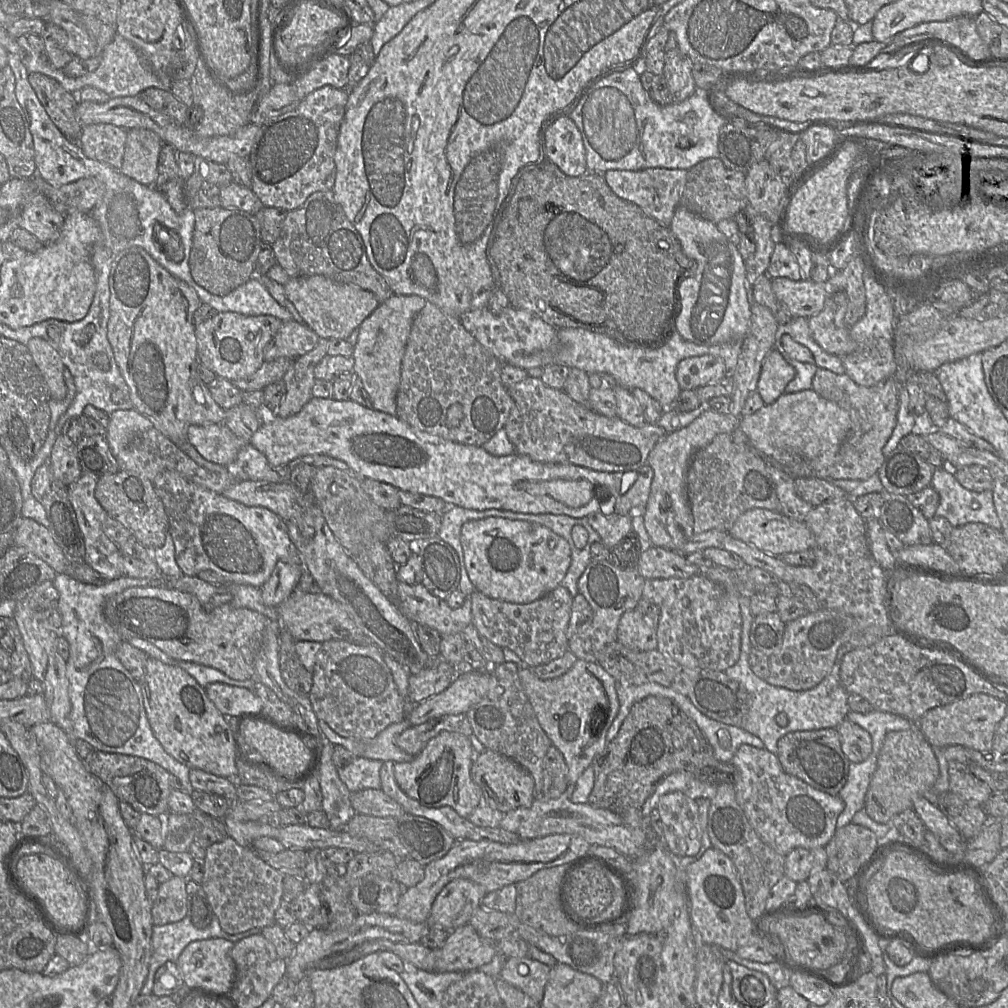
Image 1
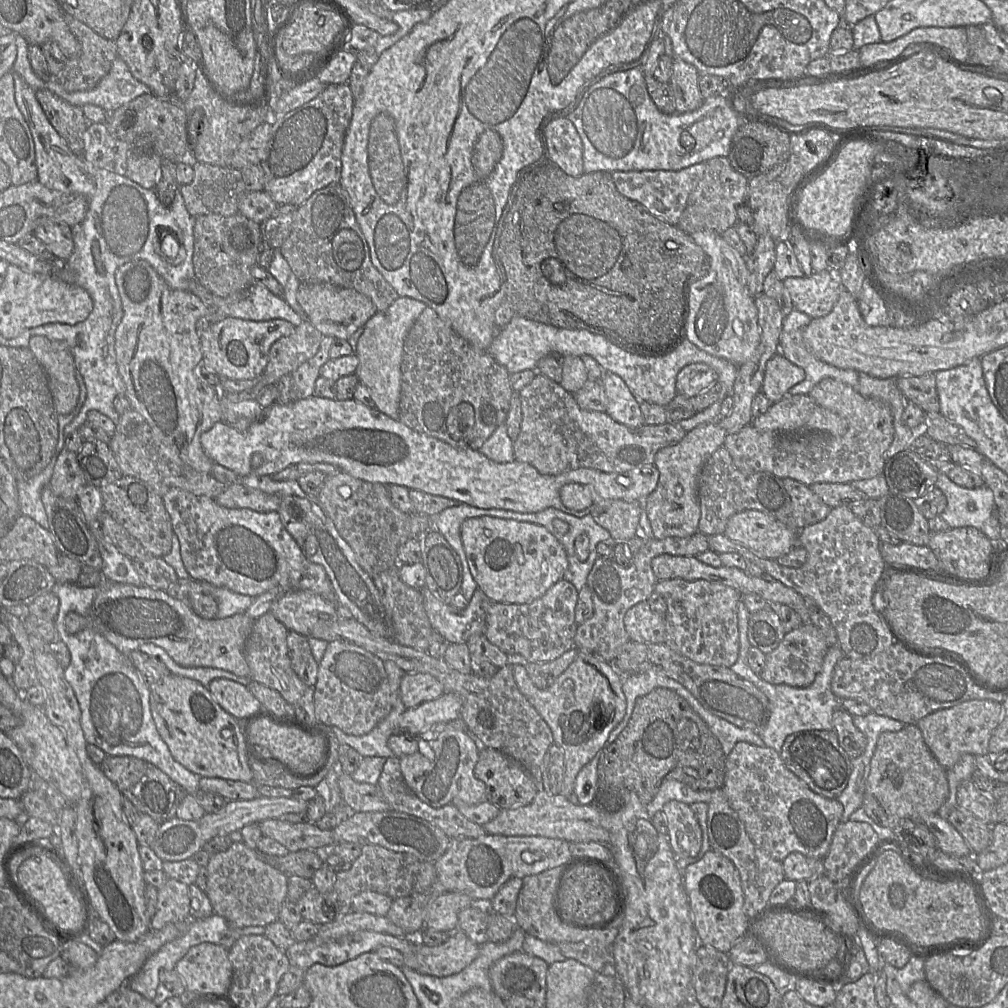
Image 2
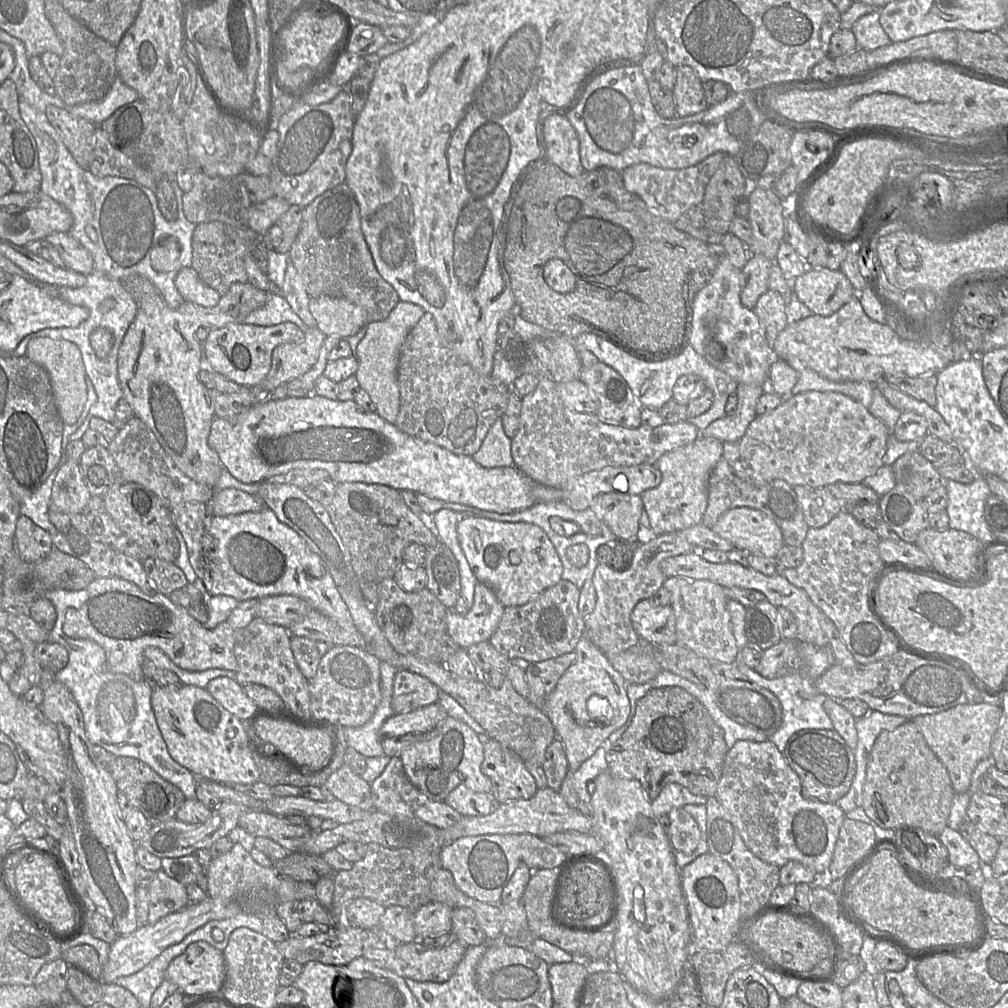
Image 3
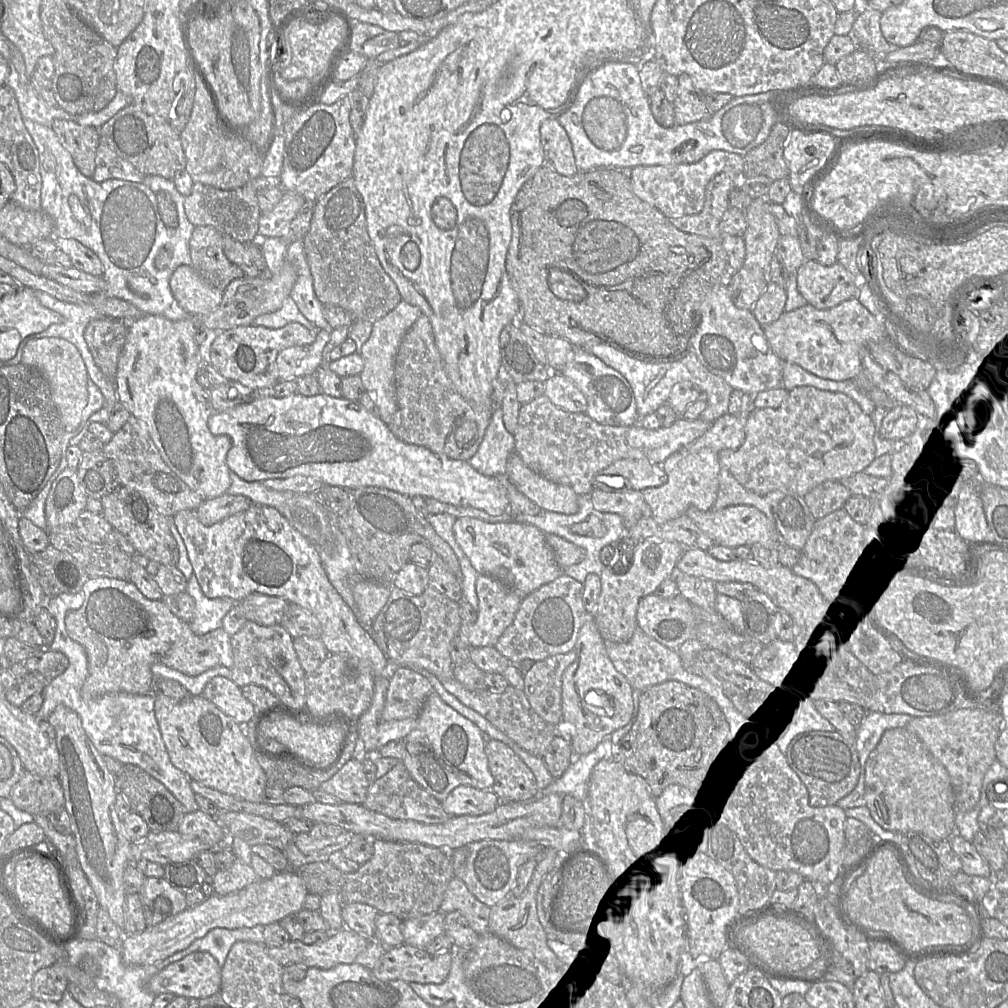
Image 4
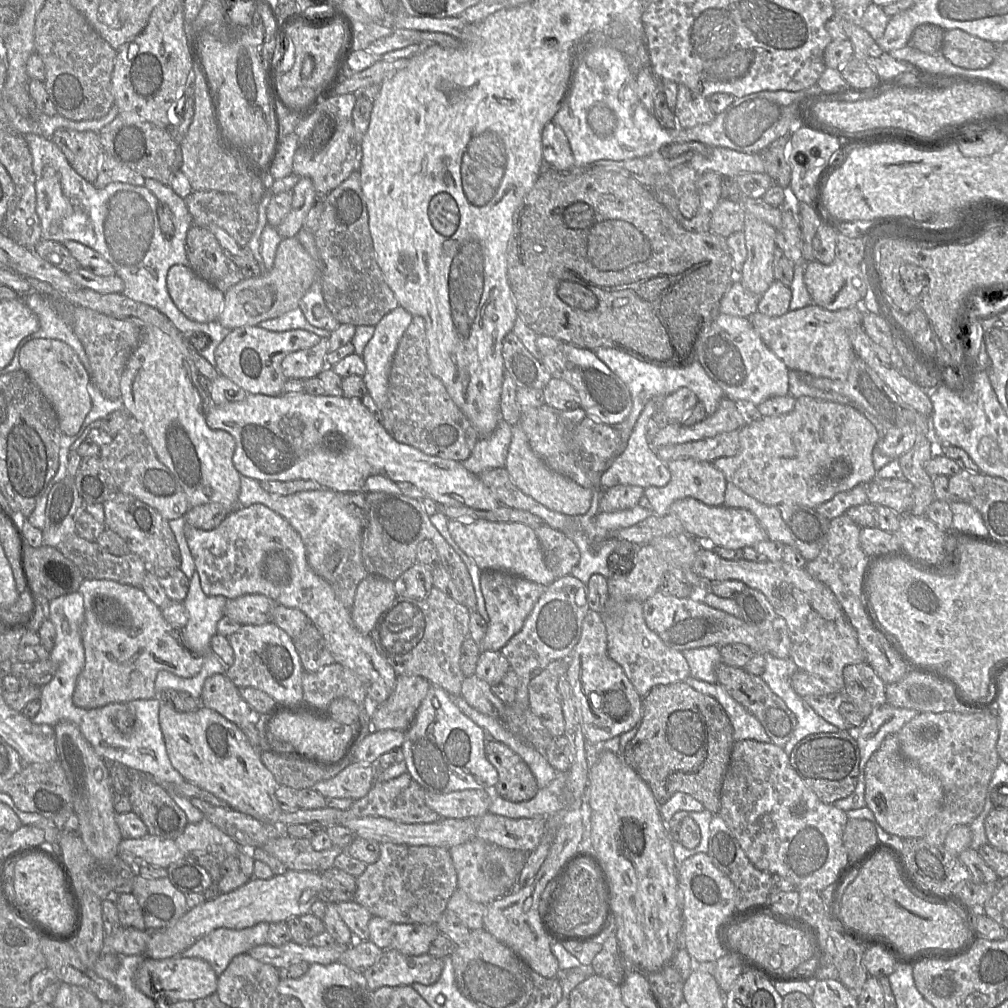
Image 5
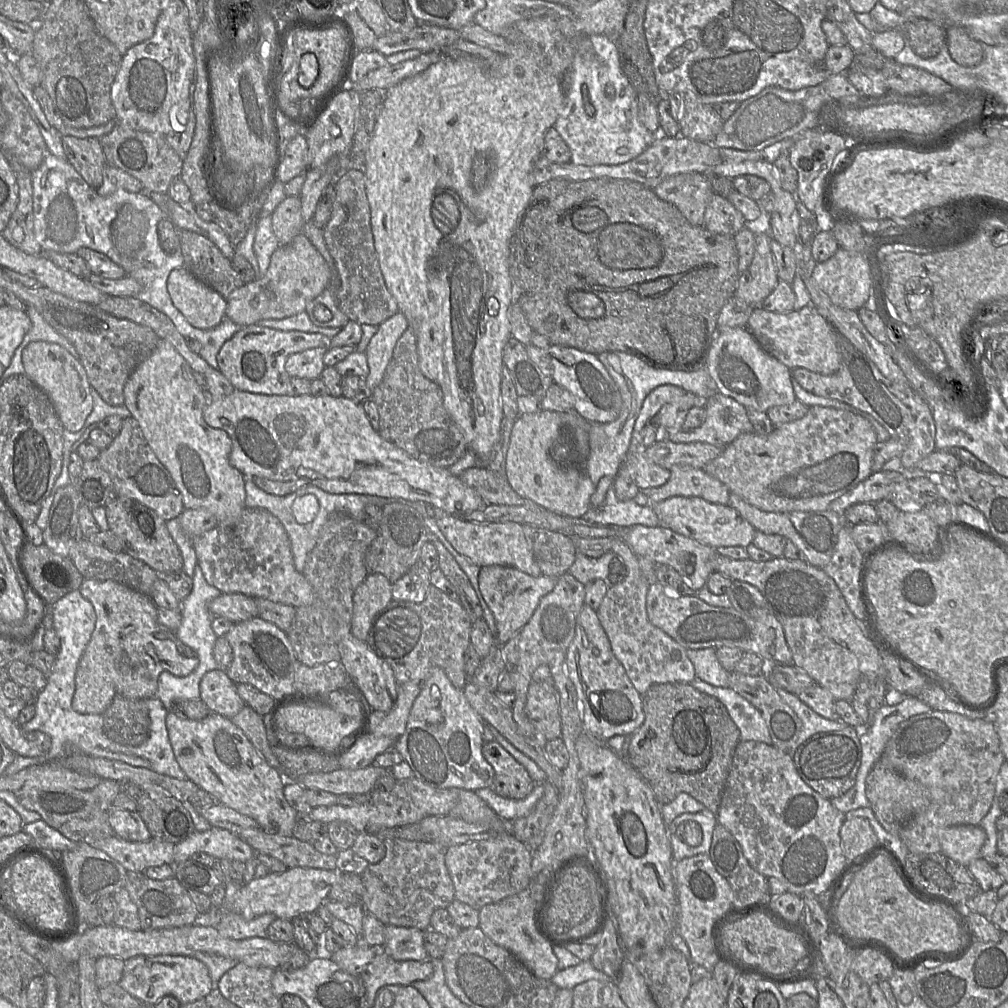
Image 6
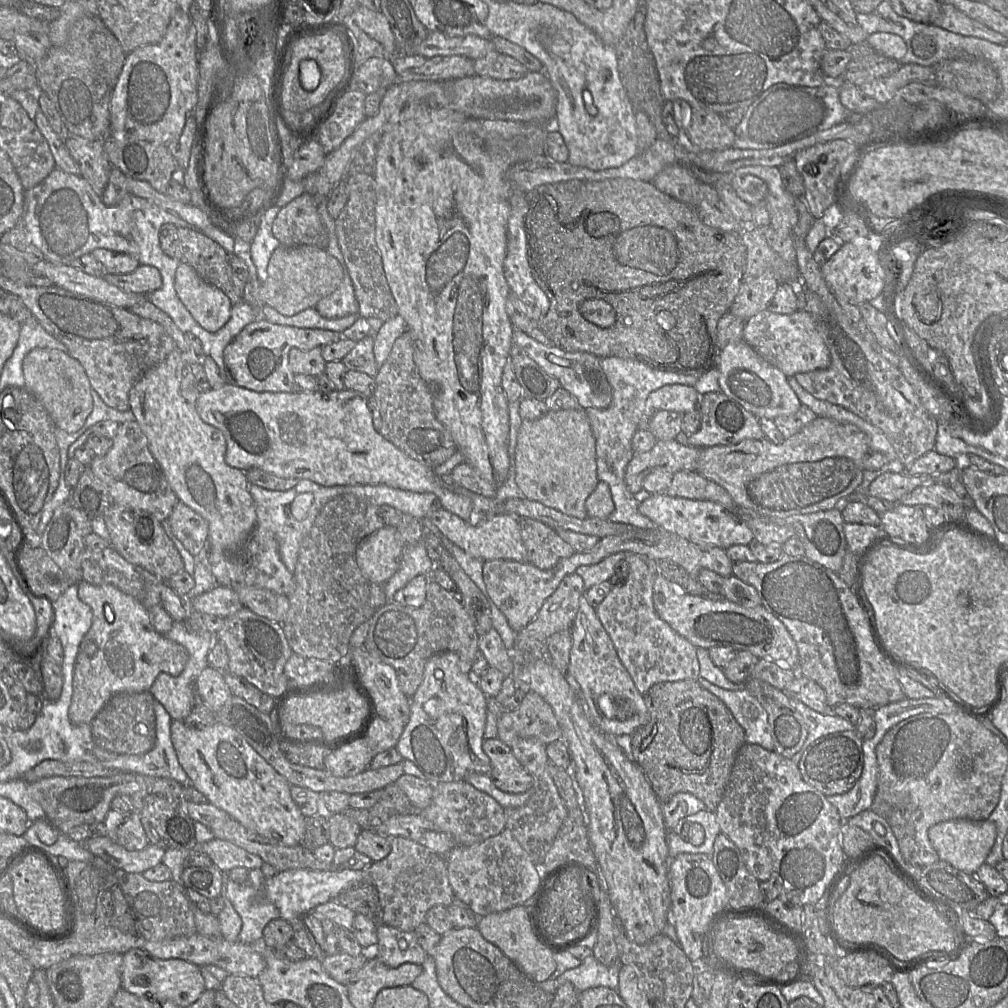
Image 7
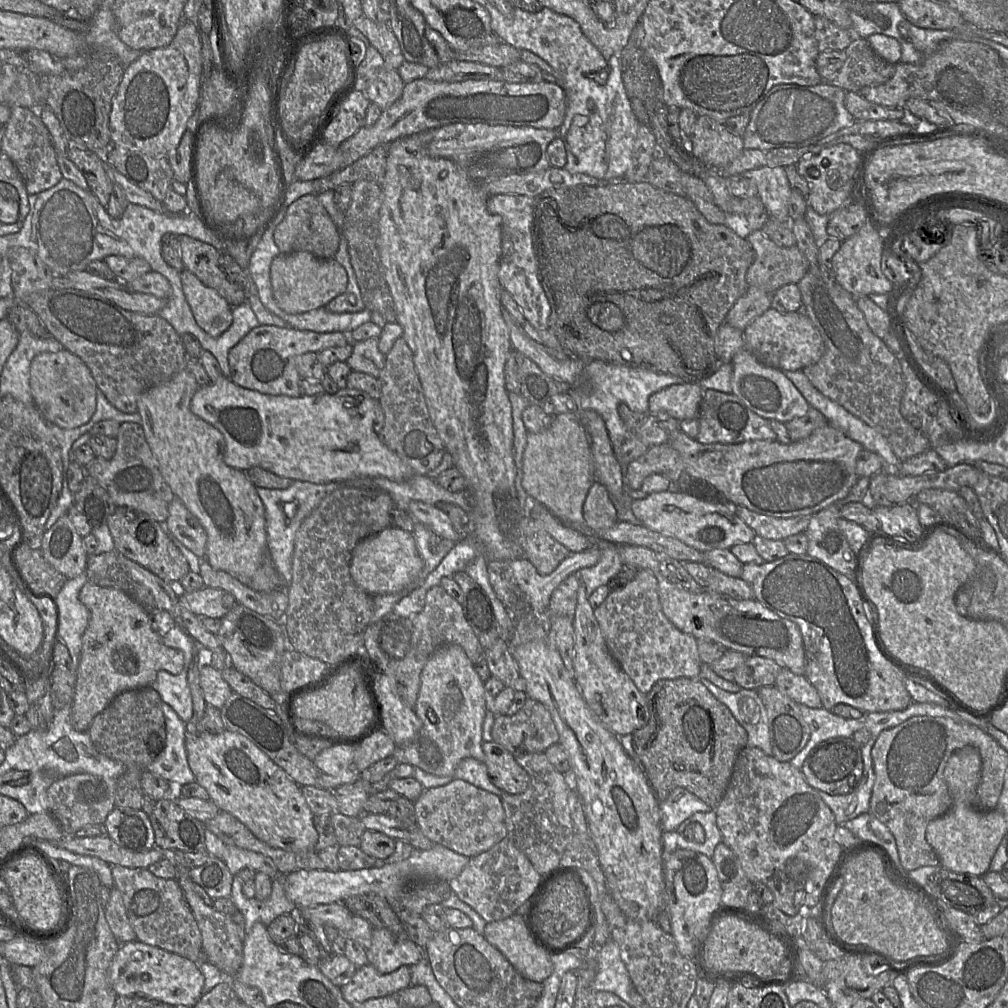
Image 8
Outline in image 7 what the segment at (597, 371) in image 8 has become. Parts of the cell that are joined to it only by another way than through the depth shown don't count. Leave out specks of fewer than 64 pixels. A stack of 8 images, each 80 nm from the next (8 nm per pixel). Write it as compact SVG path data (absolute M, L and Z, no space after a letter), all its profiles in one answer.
M616 356L600 358L600 364L613 390L612 402L605 409L588 408L584 412L595 438L598 481L608 484L615 506L607 520L628 524L639 530L653 530L657 525L638 511L639 502L625 484L626 467L634 455L632 438L638 430L639 421L644 415L647 397L652 391L668 384L695 386L700 376L685 375L649 366L640 360Z

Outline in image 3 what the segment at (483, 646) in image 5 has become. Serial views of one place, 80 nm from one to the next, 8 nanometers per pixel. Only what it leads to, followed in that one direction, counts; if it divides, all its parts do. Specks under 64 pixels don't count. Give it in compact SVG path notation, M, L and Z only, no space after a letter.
M478 582L474 591L474 603L465 615L458 614L454 609L446 613L447 634L459 646L468 649L474 644L489 641L497 629L505 607L499 602L493 591L485 584Z

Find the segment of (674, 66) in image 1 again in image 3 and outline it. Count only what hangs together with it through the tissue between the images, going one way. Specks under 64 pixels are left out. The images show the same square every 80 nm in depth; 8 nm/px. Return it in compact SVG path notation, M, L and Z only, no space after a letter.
M689 66L676 68L674 96L676 117L684 118L700 113L708 108L704 97L702 81Z

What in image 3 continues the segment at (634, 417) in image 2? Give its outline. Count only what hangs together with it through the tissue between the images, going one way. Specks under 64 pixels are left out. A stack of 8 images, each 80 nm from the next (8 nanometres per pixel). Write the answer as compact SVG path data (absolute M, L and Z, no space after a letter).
M601 362L582 367L579 380L598 400L599 408L595 414L601 422L630 429L642 424L640 403L614 369Z

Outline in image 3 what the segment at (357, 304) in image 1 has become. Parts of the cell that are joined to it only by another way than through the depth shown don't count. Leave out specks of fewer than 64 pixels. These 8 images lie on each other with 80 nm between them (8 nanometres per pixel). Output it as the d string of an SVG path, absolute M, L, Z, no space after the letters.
M330 296L310 297L309 310L317 323L317 327L326 336L337 334L342 338L348 338L368 324L365 309L344 298Z

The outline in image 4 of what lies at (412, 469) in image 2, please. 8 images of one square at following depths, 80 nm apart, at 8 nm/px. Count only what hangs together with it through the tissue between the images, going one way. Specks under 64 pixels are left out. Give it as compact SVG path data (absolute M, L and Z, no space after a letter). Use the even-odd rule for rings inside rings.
M323 393L312 397L295 394L284 398L259 395L251 402L223 412L215 411L207 424L213 435L230 437L232 445L226 463L233 473L247 482L302 475L348 490L380 487L408 497L432 498L457 507L483 510L491 516L500 516L509 509L508 498L497 477L480 474L468 461L454 460L425 447L401 441L380 417L372 415L359 401L334 398ZM647 458L620 459L601 470L593 479L593 488L611 492L605 484L605 476L619 475L625 478L625 488L642 491L649 487L660 487L667 481L667 475L661 465L652 464Z

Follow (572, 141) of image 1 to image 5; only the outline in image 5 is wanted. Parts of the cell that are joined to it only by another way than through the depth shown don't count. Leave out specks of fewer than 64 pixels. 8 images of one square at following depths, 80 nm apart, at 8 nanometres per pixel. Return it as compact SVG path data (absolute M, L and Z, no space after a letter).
M554 121L542 131L542 154L545 164L558 171L574 169L575 159L565 132Z

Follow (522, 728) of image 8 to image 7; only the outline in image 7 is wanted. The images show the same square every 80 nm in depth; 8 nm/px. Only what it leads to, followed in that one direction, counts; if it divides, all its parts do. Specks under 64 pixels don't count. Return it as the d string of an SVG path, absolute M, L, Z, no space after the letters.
M530 690L516 710L498 717L497 738L509 748L521 738L536 739L547 745L561 739L562 732L551 706Z

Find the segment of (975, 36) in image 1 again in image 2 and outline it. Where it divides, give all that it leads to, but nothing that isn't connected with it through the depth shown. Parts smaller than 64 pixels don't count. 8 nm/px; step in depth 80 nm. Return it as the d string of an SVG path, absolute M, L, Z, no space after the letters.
M919 27L893 41L864 45L859 49L861 65L870 65L925 49L937 49L955 60L968 63L966 27Z

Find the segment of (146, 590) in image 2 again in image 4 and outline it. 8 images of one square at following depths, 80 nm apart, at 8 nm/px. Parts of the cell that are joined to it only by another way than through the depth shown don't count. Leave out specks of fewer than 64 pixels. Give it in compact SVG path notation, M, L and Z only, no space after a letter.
M107 577L89 578L82 587L84 593L84 602L82 606L77 610L69 611L65 617L65 626L68 636L81 644L86 652L88 660L88 674L81 687L80 693L81 697L86 701L95 700L106 694L116 693L116 692L126 692L137 695L148 695L151 694L151 682L153 674L151 667L153 664L161 663L171 669L177 670L184 675L195 677L205 671L215 668L215 667L226 667L230 670L234 665L233 651L231 646L231 636L229 636L222 627L211 631L204 635L196 635L190 629L189 624L181 621L177 618L167 607L164 600L149 600L147 599L138 588L129 580L120 580Z

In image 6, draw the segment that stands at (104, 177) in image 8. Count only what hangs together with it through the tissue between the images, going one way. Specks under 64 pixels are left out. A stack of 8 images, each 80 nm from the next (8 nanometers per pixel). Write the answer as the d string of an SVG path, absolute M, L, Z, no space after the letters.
M63 135L62 145L66 158L73 168L92 188L99 188L107 165L99 139Z

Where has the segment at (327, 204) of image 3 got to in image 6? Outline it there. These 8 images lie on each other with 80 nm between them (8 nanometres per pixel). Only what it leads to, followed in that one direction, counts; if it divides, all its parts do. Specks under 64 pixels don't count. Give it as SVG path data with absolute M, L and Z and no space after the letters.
M352 168L335 181L336 197L323 237L340 279L335 292L337 306L350 321L379 326L398 312L398 305L386 287L374 247L365 175L362 170Z

